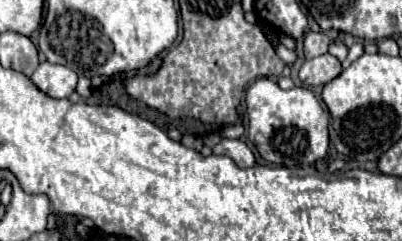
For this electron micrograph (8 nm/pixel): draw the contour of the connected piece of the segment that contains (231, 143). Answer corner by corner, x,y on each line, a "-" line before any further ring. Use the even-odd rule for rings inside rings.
221,140
215,148
213,148
213,154
223,154
223,156
229,156
239,168
247,168
247,166
253,166
255,164
255,158
253,158
253,152
249,150
249,146
243,142
243,140

